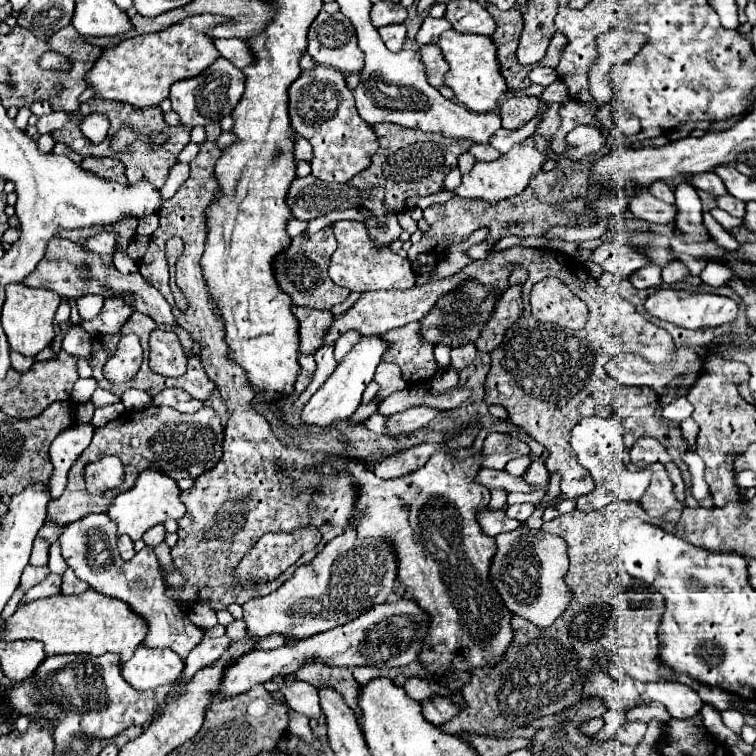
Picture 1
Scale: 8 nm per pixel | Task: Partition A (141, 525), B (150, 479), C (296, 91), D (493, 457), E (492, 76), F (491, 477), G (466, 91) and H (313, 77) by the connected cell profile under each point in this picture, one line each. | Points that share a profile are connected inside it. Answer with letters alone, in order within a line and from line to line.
A B
C H
D
E G
F

